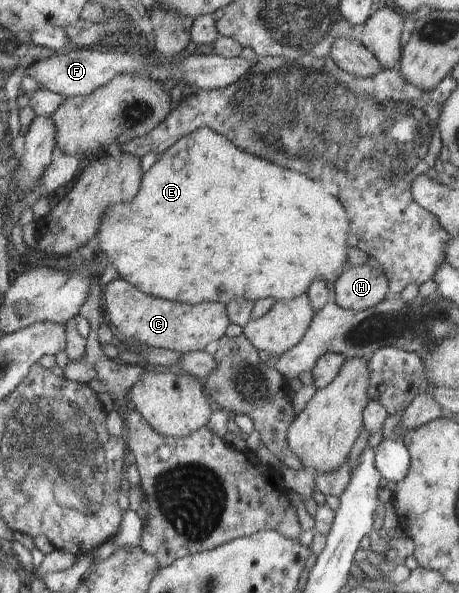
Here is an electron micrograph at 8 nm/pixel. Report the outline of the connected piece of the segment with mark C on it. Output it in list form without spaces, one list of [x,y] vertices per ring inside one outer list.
[[[122,277],[110,281],[102,294],[104,315],[110,318],[128,340],[135,340],[148,347],[170,349],[184,354],[192,351],[204,351],[204,348],[222,338],[230,326],[227,310],[222,304],[201,302],[191,305],[167,301],[147,295]]]

